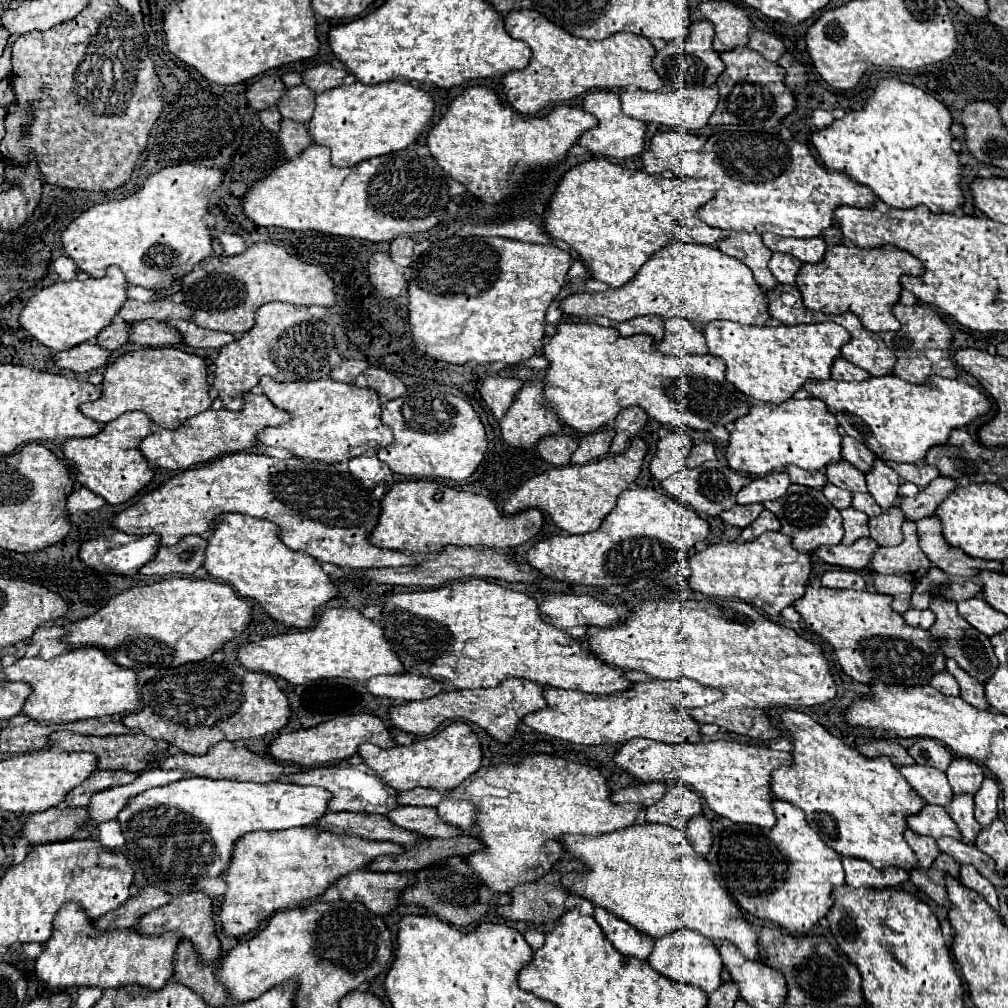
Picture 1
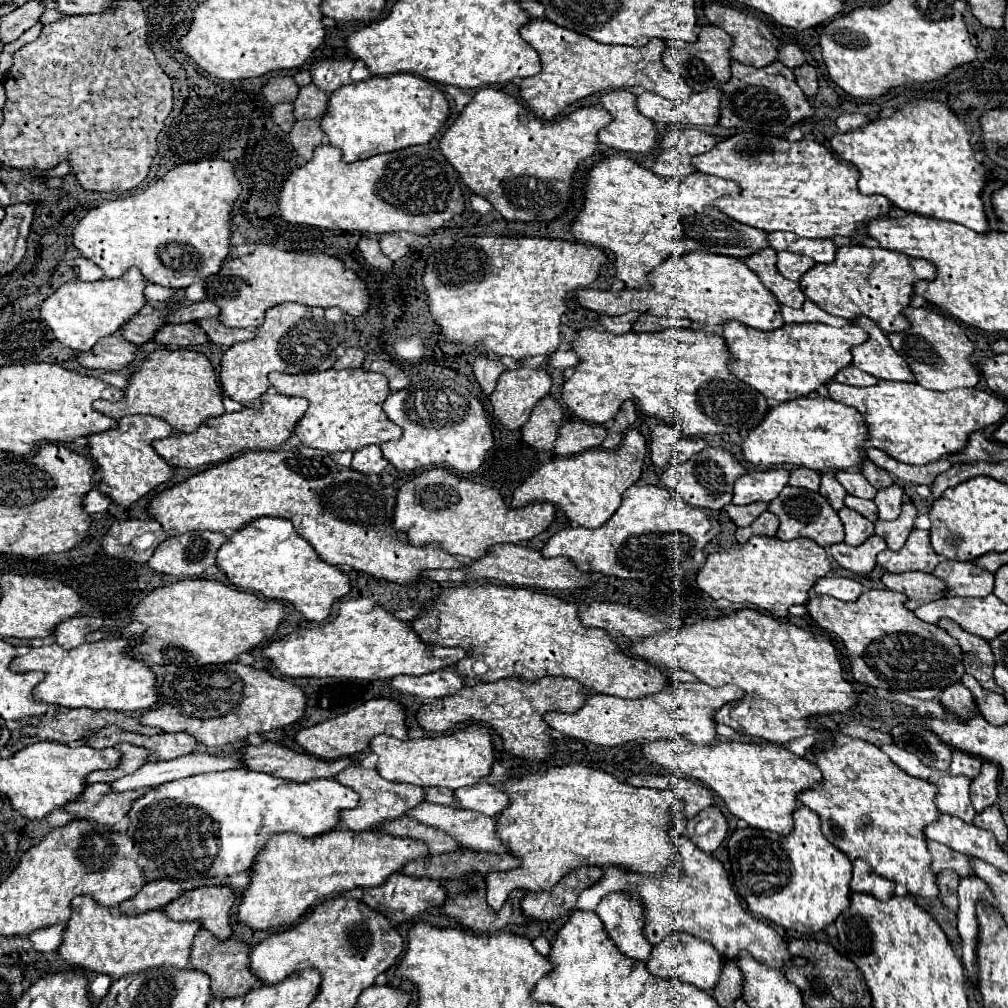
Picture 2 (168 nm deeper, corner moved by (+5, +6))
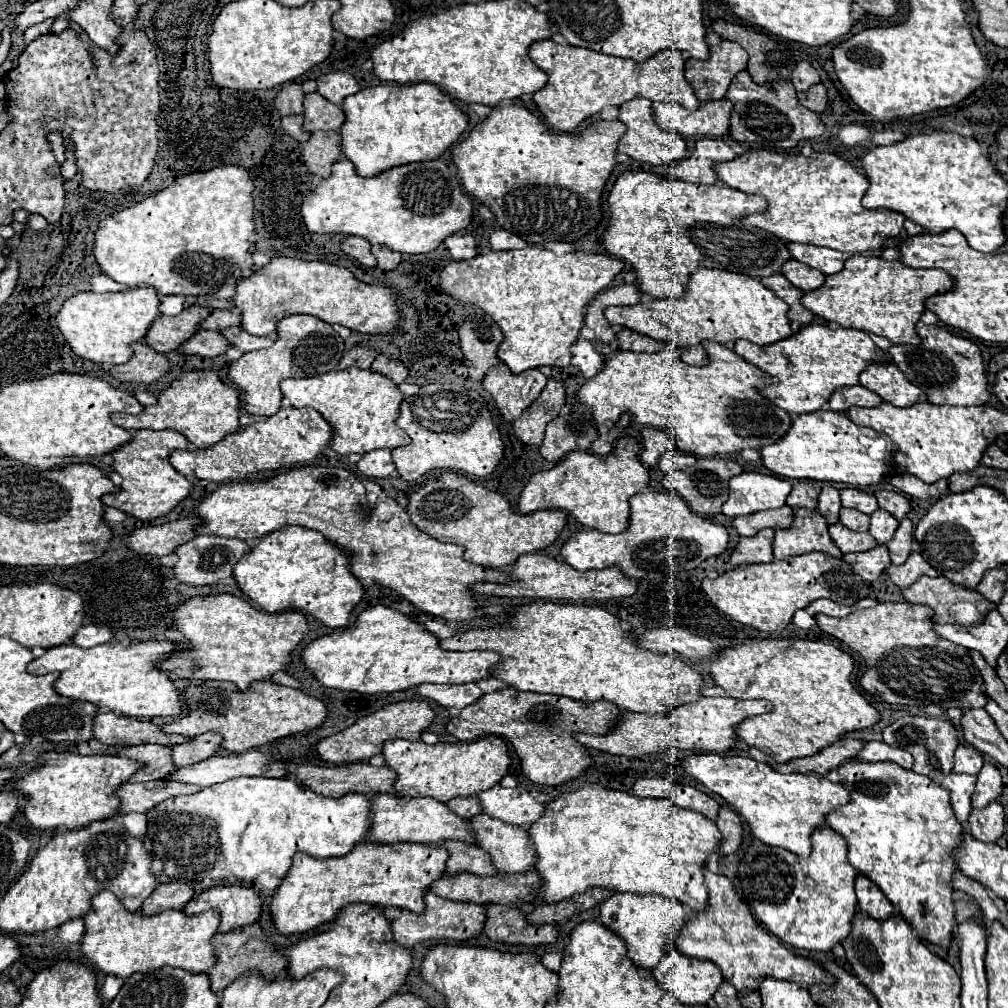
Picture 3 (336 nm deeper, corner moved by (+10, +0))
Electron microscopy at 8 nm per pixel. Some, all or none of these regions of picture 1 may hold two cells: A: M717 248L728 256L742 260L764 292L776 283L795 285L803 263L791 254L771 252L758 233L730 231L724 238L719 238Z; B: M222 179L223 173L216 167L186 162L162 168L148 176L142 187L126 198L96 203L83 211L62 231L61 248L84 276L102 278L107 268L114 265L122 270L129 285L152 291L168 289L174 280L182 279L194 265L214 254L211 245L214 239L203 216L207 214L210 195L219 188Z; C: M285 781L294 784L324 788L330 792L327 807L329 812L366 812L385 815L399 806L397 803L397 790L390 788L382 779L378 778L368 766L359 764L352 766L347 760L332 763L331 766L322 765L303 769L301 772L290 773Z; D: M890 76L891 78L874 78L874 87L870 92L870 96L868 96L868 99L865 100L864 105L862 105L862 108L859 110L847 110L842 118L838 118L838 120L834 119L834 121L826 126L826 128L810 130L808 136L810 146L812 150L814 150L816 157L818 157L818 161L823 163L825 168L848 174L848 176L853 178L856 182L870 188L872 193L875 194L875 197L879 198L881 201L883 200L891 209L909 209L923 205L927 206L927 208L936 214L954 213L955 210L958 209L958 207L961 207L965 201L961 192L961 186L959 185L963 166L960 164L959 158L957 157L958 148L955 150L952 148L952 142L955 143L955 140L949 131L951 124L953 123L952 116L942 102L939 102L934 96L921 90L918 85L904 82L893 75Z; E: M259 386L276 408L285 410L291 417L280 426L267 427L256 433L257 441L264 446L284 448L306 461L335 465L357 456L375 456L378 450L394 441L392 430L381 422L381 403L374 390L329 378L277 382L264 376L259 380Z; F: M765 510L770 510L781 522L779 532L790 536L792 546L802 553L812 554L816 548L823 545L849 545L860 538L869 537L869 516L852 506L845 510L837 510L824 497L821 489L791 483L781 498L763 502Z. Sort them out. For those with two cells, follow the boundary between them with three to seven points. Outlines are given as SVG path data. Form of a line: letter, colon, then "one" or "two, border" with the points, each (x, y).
A: two, border (773, 253), (769, 257), (767, 268), (777, 282)
B: one
C: one
D: one
E: one
F: two, border (839, 510), (843, 529), (841, 542)

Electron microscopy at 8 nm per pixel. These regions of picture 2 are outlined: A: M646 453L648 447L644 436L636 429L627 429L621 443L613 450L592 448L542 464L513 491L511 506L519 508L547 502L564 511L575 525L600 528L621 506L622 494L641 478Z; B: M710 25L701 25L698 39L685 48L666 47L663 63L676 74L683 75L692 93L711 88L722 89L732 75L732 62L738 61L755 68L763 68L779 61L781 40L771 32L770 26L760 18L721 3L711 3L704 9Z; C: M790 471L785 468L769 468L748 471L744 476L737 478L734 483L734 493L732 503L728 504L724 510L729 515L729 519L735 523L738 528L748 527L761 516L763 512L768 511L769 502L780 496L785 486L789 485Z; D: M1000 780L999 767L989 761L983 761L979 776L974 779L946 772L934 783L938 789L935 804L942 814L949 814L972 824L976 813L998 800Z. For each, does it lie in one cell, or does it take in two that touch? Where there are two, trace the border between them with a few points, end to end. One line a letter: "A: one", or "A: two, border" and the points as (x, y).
A: one
B: two, border (710, 25), (722, 28), (732, 38), (731, 56), (734, 60)
C: two, border (732, 503), (753, 503), (759, 500), (768, 503)
D: two, border (972, 779), (969, 784), (969, 799), (972, 803), (972, 808), (976, 812)

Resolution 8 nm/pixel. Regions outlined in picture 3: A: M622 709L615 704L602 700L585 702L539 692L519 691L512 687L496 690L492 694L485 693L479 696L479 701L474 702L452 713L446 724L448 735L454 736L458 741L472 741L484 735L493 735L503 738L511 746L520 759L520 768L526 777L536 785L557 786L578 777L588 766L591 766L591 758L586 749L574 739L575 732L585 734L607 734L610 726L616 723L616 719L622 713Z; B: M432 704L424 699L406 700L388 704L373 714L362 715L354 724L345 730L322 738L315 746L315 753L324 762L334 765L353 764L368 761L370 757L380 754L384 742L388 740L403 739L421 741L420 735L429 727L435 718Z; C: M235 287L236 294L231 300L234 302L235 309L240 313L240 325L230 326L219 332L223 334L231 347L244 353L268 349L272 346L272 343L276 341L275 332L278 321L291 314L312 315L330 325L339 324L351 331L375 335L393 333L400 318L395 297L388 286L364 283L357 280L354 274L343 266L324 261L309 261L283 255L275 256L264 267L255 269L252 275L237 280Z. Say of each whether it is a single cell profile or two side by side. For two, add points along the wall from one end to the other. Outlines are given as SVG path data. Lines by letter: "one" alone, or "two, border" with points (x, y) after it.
A: one
B: one
C: two, border (238, 326), (254, 335), (274, 334)

